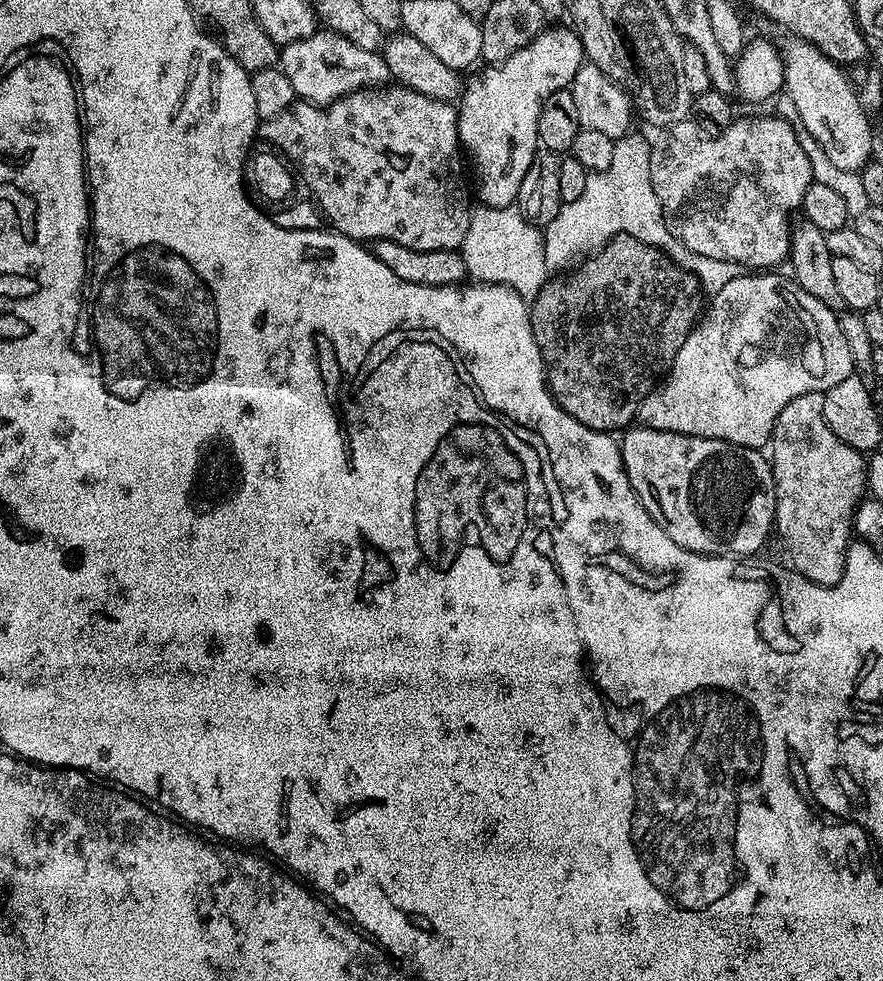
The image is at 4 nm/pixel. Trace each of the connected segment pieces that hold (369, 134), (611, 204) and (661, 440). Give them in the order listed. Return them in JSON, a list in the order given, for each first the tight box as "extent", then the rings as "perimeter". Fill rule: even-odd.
[{"extent":[258,86,474,250],"perimeter":[[[381,86],[375,90],[351,92],[349,96],[338,98],[327,106],[307,102],[294,103],[286,110],[282,110],[282,114],[278,114],[278,118],[263,121],[259,125],[258,136],[261,141],[267,142],[275,151],[287,157],[291,167],[298,173],[299,179],[303,183],[305,180],[309,190],[316,195],[321,210],[328,215],[328,220],[332,223],[329,225],[335,231],[341,232],[342,235],[348,236],[352,240],[361,242],[389,240],[390,242],[398,242],[398,246],[410,246],[410,250],[456,250],[466,238],[474,200],[472,201],[468,197],[468,184],[464,181],[463,174],[460,173],[460,156],[462,157],[460,122],[457,109],[449,101],[435,100],[421,92],[412,92],[409,88]]]},{"extent":[542,134,742,293],"perimeter":[[[635,134],[621,136],[614,146],[614,158],[611,159],[610,166],[606,166],[606,170],[601,172],[589,172],[586,190],[582,190],[582,195],[575,202],[561,203],[555,218],[542,228],[549,273],[563,273],[579,265],[585,257],[603,248],[616,236],[629,236],[659,248],[675,264],[681,264],[699,280],[705,293],[722,290],[726,282],[734,282],[734,278],[742,275],[739,264],[694,254],[686,250],[686,246],[682,246],[682,242],[678,242],[674,234],[670,234],[666,218],[662,214],[662,206],[658,202],[658,194],[654,194],[654,186],[650,182],[651,153],[647,139],[644,141]]]},{"extent":[619,426,776,558],"perimeter":[[[632,426],[619,437],[620,457],[630,486],[642,506],[678,546],[701,556],[752,558],[768,540],[776,519],[776,483],[769,457],[725,440],[704,440],[681,432]]]}]

